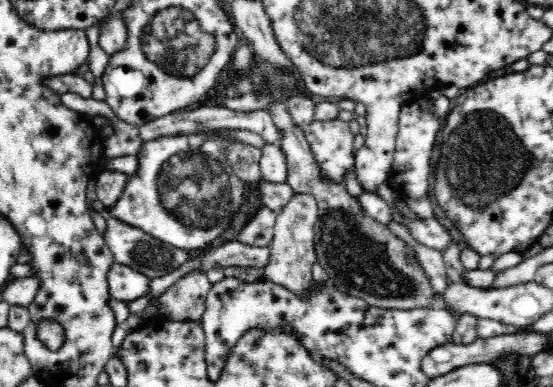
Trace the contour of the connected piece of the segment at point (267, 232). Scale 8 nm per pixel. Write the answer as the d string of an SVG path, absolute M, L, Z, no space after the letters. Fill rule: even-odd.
M268 207L258 213L242 228L237 240L258 248L269 247L274 234L277 214Z

